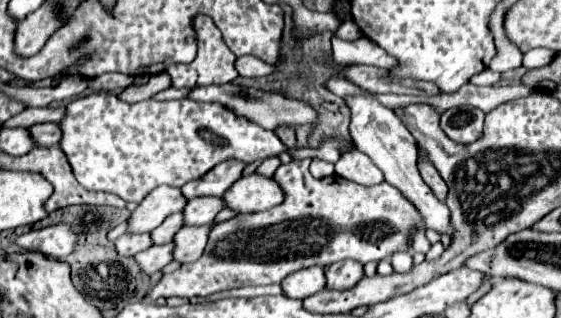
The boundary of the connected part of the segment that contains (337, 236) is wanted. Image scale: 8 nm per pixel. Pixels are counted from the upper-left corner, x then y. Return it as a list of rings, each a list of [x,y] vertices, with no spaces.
[[[301,159],[279,165],[273,179],[285,193],[283,203],[261,213],[237,215],[235,219],[213,225],[203,255],[163,275],[149,291],[149,297],[207,297],[223,289],[281,283],[289,273],[313,265],[327,267],[343,259],[353,259],[361,265],[369,261],[379,263],[393,253],[411,251],[413,233],[423,221],[417,207],[399,189],[393,189],[385,181],[363,187],[339,175],[315,179],[309,163],[311,159]]]

